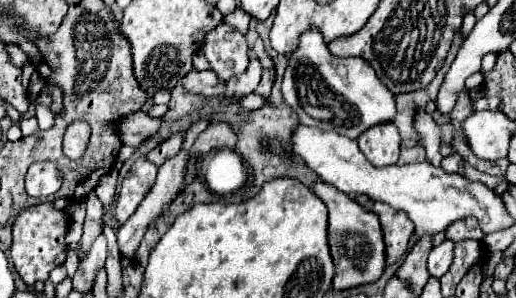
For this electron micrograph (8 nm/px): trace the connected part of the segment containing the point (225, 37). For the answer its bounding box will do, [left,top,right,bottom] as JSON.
[203,23,249,81]

